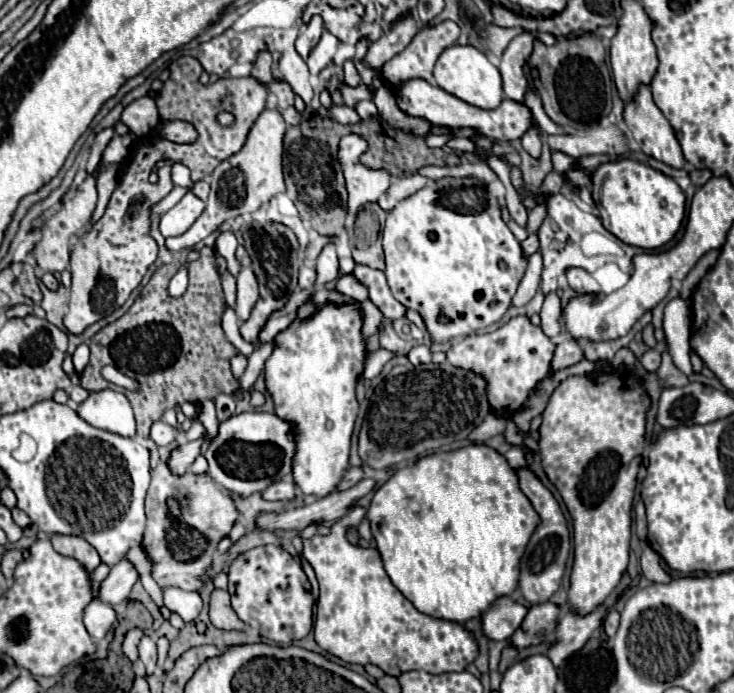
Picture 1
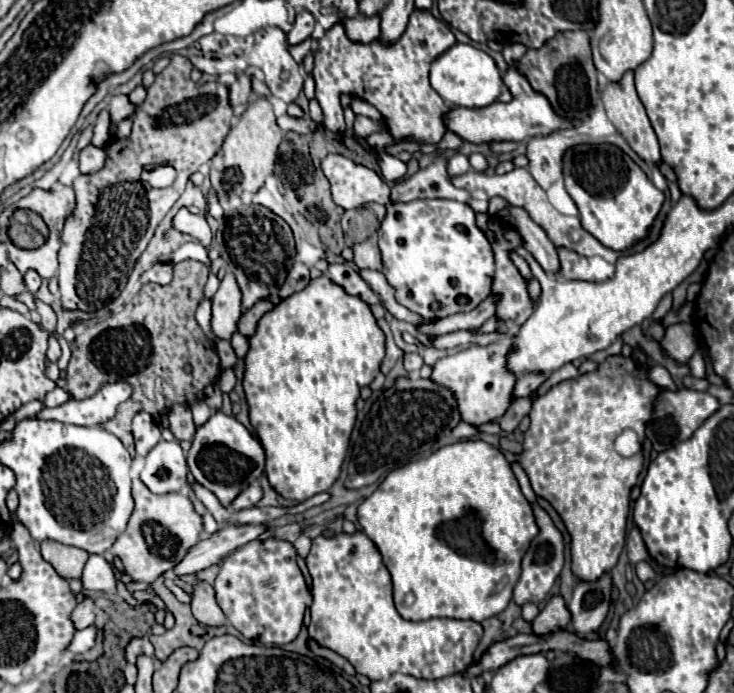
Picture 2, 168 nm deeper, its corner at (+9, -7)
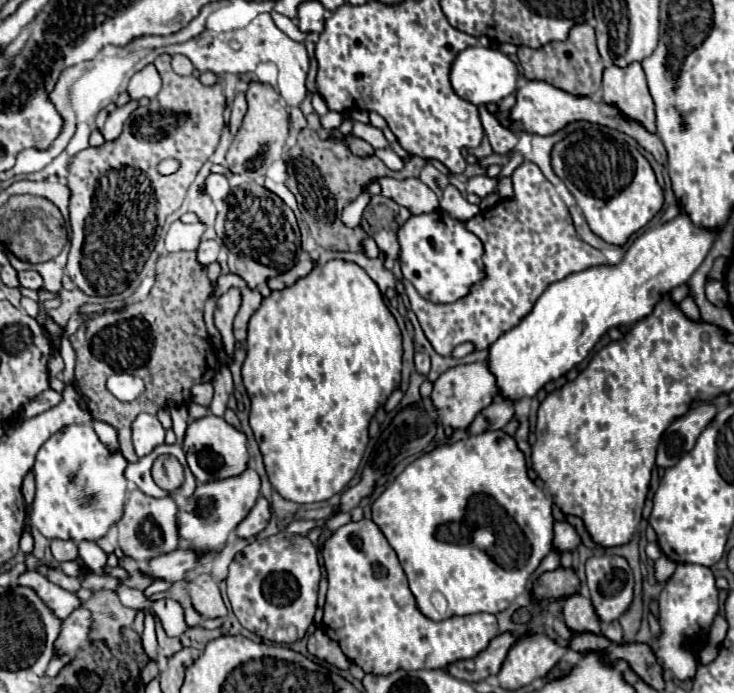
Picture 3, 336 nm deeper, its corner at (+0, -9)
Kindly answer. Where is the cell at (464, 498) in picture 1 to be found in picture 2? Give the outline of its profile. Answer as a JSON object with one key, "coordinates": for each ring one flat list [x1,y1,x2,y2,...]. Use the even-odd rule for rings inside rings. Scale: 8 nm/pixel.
{"coordinates":[[480,439,446,445,428,459,390,471,378,489,358,507,358,523,380,551,392,575,394,605,408,621,434,617,484,621,502,613,520,577,520,561,530,541,538,535,532,507,524,499,510,463,498,449],[496,587,500,587,500,593,492,595],[408,593,414,595,412,605,404,605]]}

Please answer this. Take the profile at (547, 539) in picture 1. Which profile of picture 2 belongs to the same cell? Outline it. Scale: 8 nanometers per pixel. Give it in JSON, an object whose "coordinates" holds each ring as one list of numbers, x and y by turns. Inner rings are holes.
{"coordinates":[[532,505,534,509,534,517,536,517,536,523,538,523,538,529,540,533,532,539,524,559,522,559,522,575,514,587,514,603,516,605,524,605,524,603,540,603,546,599,548,591,552,589,554,581,558,579,560,571,562,571,562,565,564,565,564,539,562,539,562,533,554,527,552,519,548,517,548,513,538,507,538,505]]}

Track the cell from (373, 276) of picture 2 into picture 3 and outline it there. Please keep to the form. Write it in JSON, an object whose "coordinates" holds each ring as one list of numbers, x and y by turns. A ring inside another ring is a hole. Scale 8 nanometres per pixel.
{"coordinates":[[523,161,513,171,513,197,501,199,495,207,481,211,473,219,465,221,465,227,477,235,483,243,483,263,485,263,485,277,471,285,469,293,461,297,455,303,431,303,423,299,419,293,411,293,411,287,405,287,409,295,409,303,413,313,417,315,425,337,433,345,433,349,439,355,451,355,453,347,461,343,473,343,475,351,487,349,493,341,497,341,503,333,507,333,511,327,515,327,533,307,533,303,539,299,539,295,555,281,561,281,569,273,577,273,595,265,607,263,603,251,587,245,583,239,579,239,573,219,569,215,569,207,563,203,563,199,557,195,555,187,545,179,545,175,539,171,539,167,531,161]]}

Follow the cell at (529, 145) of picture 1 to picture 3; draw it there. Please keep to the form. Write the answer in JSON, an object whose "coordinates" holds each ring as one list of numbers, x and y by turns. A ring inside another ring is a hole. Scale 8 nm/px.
{"coordinates":[[485,105,479,107,479,117,481,117,481,123,483,123,485,135,487,135,489,141,491,141,493,153,497,153,497,155,505,155,505,153,509,153,509,151,515,149,515,145,517,145,517,137,515,137,509,129,501,127,499,121,495,119,495,115,491,115,491,113,487,111]]}

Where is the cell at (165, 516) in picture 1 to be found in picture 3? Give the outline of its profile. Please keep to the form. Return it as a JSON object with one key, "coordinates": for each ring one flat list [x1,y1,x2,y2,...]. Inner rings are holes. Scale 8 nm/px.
{"coordinates":[[135,489,129,493,123,515,117,523,119,527,119,547,121,551,135,559,145,563,151,557,169,553,173,549,179,547,179,535,177,535,177,505,173,503,171,497,163,497,163,499,155,499,155,497,147,497,143,491]]}

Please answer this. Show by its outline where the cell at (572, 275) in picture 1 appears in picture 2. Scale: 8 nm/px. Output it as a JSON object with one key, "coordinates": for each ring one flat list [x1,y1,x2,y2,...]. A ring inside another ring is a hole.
{"coordinates":[[510,207,510,213,516,219,518,233,524,239,524,247,534,255,534,259,540,263,540,267,548,275,560,275,560,259,556,247,550,243,546,233,526,215,526,211,518,207]]}

